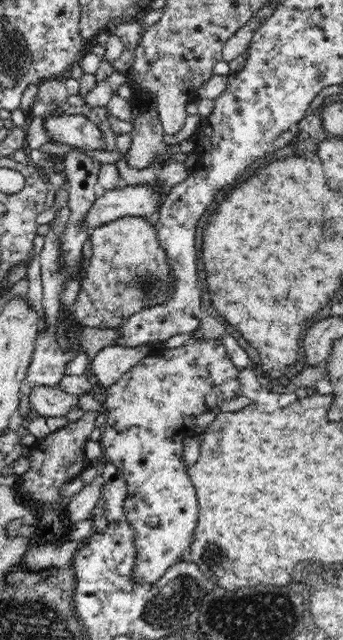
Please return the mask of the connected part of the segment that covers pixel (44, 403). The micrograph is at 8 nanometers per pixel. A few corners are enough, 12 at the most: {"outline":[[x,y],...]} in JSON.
{"outline":[[57,386],[32,387],[30,407],[44,418],[79,408]]}

